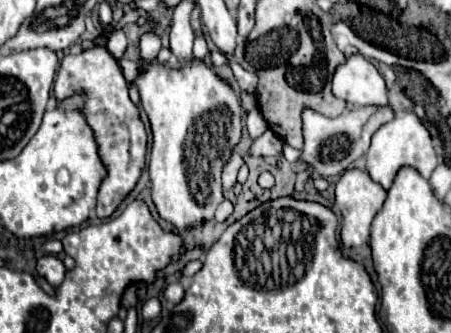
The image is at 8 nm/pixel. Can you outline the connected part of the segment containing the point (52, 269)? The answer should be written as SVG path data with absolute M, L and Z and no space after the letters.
M49 255L49 257L41 257L37 261L37 273L41 277L45 277L49 285L57 287L65 277L65 267L63 267L63 261L59 257Z

